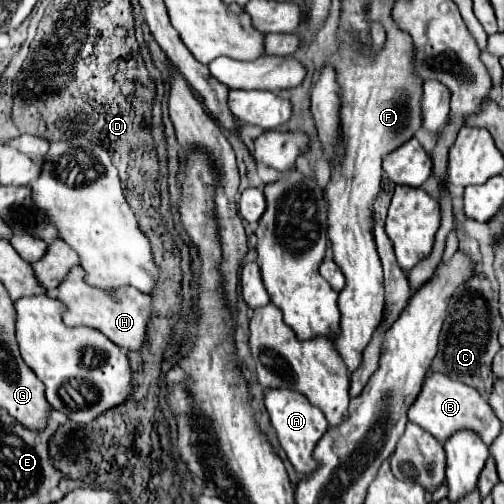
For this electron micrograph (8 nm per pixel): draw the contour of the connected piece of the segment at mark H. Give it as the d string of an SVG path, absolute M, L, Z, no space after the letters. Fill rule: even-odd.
M75 266L69 276L61 282L57 288L57 300L61 300L67 306L67 312L63 314L63 322L67 326L89 326L105 334L113 344L125 348L125 350L141 350L147 334L147 324L151 318L151 296L143 294L135 288L121 288L117 290L119 302L115 302L107 292L93 288L85 282L85 270L81 266Z

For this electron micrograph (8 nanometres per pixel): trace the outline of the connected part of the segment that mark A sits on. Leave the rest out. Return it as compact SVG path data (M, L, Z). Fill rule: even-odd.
M265 390L265 408L267 408L271 424L277 432L279 444L285 450L291 464L295 466L295 470L305 476L311 474L319 466L313 458L313 450L315 450L319 438L329 428L325 414L319 408L315 408L305 396L301 396L299 392L293 392L293 390Z

